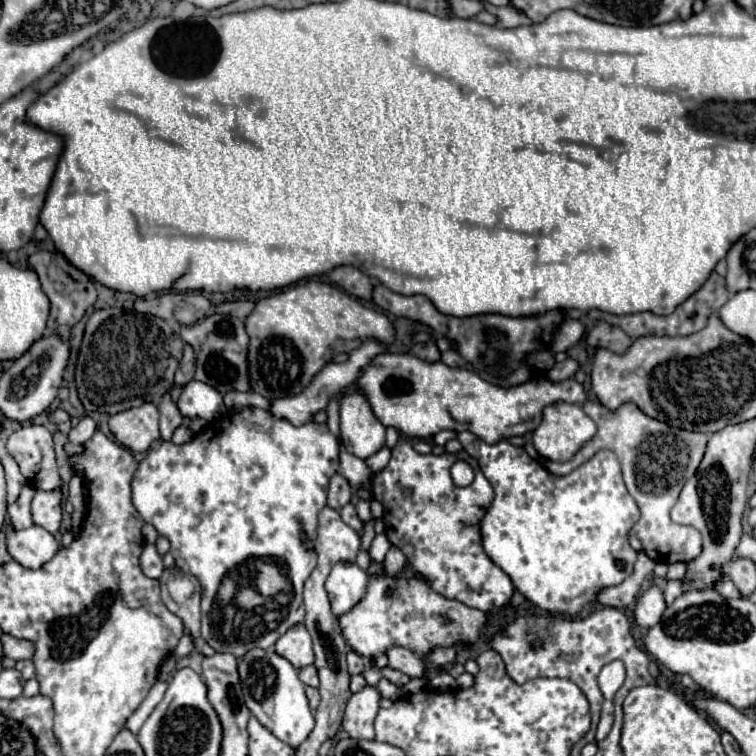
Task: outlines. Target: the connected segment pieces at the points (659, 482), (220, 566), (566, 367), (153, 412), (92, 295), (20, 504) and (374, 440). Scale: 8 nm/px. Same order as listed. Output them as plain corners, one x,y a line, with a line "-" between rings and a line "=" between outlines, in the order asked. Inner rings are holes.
586,400
582,404
582,410
596,422
598,434
584,444
584,448
568,462
550,462
546,460
546,468
554,476
566,476
572,470
576,470
580,464
588,462
598,450
612,450
622,466
624,484
630,492
630,496
636,500
640,508
640,520
632,526
630,534
638,536
642,542
642,550
654,560
654,562
690,562
702,552
702,536
692,526
674,524
670,518
670,510
678,500
678,494
686,480
696,472
706,444
708,436
704,432
688,432
682,428
672,428
666,422
654,420
646,416
636,404
626,402
618,410
608,410
600,402
=
248,406
224,420
218,420
214,424
210,424
204,432
198,432
190,442
176,446
172,442
160,442
154,448
150,448
150,452
146,454
146,458
138,464
138,470
132,478
132,500
136,510
140,512
140,516
144,518
144,522
152,524
160,536
164,536
170,542
170,554
176,560
176,566
186,572
192,574
200,586
202,586
202,638
216,650
216,652
230,652
236,658
240,658
244,652
252,650
252,648
272,648
276,644
276,640
292,626
300,624
304,620
304,608
302,608
302,588
304,588
304,580
310,576
310,572
316,566
316,552
304,546
304,536
314,538
316,536
316,528
318,528
318,512
326,506
326,494
328,494
328,482
330,476
336,474
340,468
340,460
338,460
338,440
330,434
326,424
318,424
318,422
308,422
300,428
288,424
288,420
276,420
274,416
268,416
266,410
262,408
254,408
-
256,560
264,560
266,564
272,564
280,570
280,574
286,578
286,588
280,590
278,594
272,596
262,596
256,586
254,586
254,574
256,574
=
566,358
564,362
556,362
554,368
548,372
548,380
552,382
562,382
562,380
568,380
576,374
576,370
580,368
580,364
572,358
=
150,402
114,414
108,420
108,426
116,440
132,452
146,452
156,440
160,440
158,408
=
36,252
30,256
28,266
38,272
42,290
50,298
50,318
48,318
48,332
60,328
60,326
74,326
86,312
88,306
94,306
96,302
96,288
94,282
82,274
78,268
74,268
60,252
-
76,270
76,276
74,276
=
28,484
22,488
16,504
8,506
8,518
10,518
10,524
14,526
14,530
24,530
24,528
30,528
34,524
32,516
30,516
32,496
34,496
34,488
=
356,388
348,390
340,400
340,432
346,450
362,460
384,446
386,428
372,416
368,400
364,400
364,394

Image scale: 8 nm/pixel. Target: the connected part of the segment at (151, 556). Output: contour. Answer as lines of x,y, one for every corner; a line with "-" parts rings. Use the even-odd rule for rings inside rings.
144,544
144,550
140,554
140,568
148,578
160,578
164,566
162,556
156,552
154,544

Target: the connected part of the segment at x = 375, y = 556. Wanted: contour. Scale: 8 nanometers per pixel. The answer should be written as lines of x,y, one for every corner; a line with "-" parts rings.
376,534
376,538
372,540
372,546
370,546
368,554
370,554
372,560
376,560
376,562
384,562
384,556
386,556
386,552
388,552
390,546
392,546
392,544
388,542
386,534

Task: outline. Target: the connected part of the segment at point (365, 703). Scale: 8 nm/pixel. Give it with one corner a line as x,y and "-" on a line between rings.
364,686
360,692
352,694
346,710
342,726
352,738
374,738
374,718
380,710
380,692
376,686

